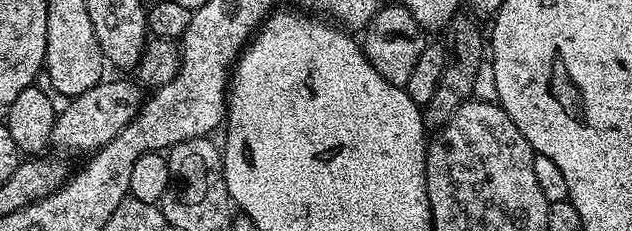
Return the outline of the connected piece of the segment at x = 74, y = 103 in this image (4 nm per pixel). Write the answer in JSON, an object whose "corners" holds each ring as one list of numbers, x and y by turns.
{"corners":[[103,79,83,94,69,98,62,113,55,116,50,145,63,149,58,150,63,154,86,155,91,151,103,149,109,141,116,139,116,135,120,135,123,127,132,123,132,119,144,104,143,90,133,80,130,81]]}

